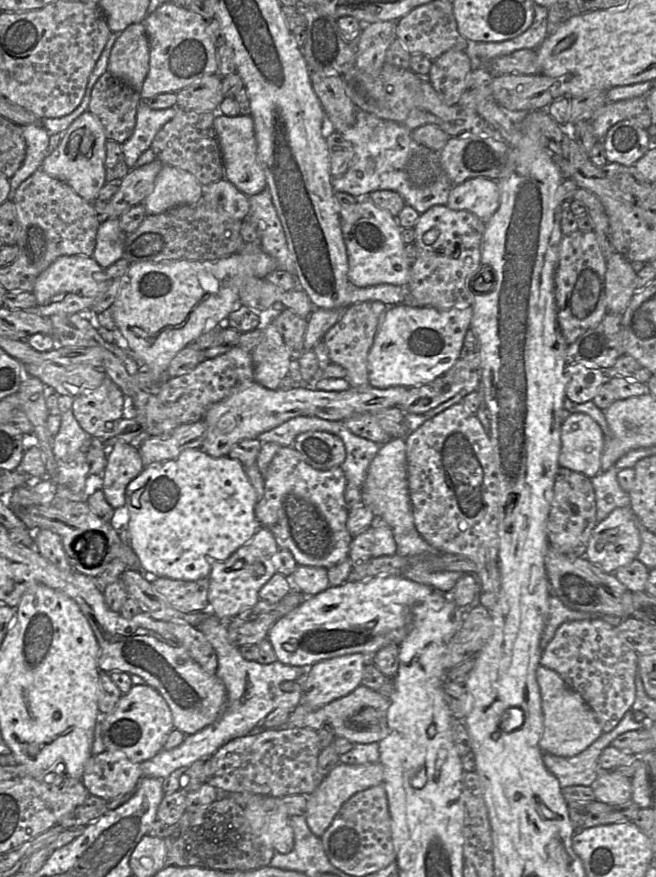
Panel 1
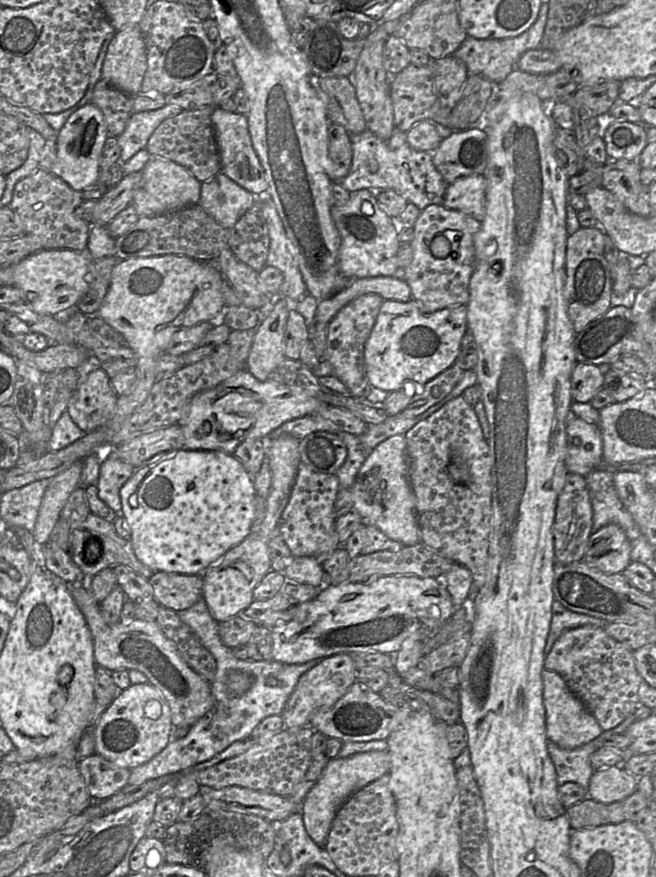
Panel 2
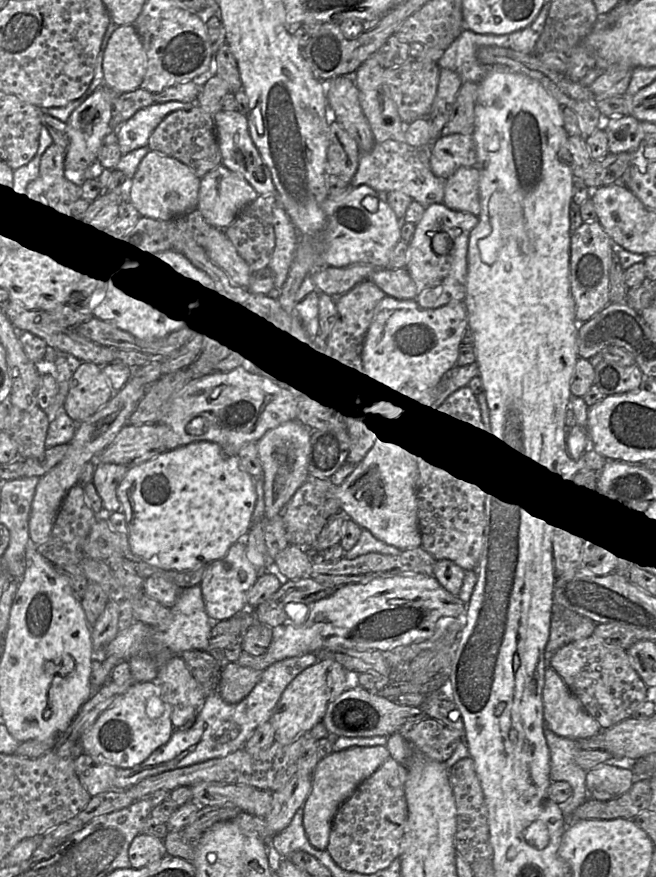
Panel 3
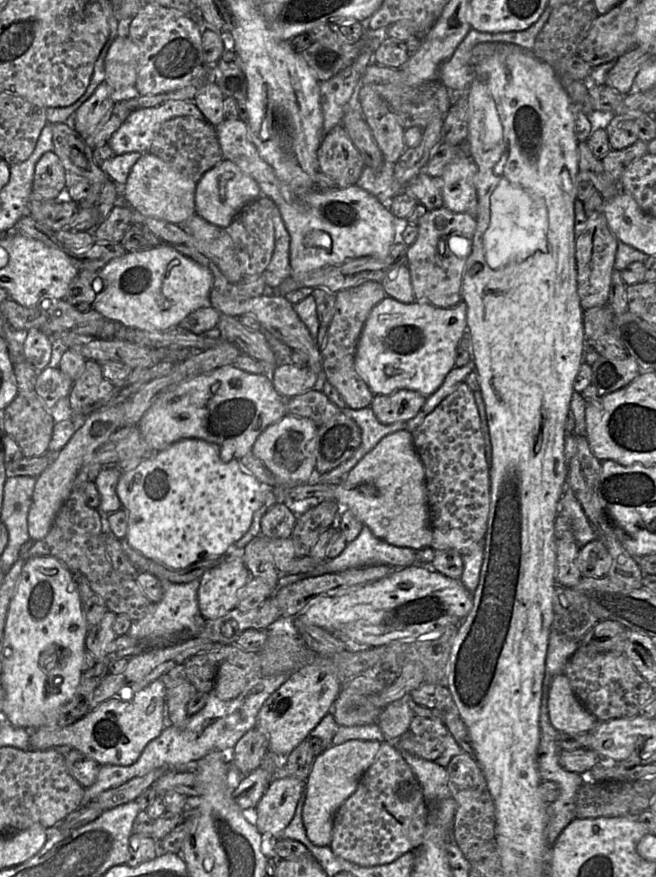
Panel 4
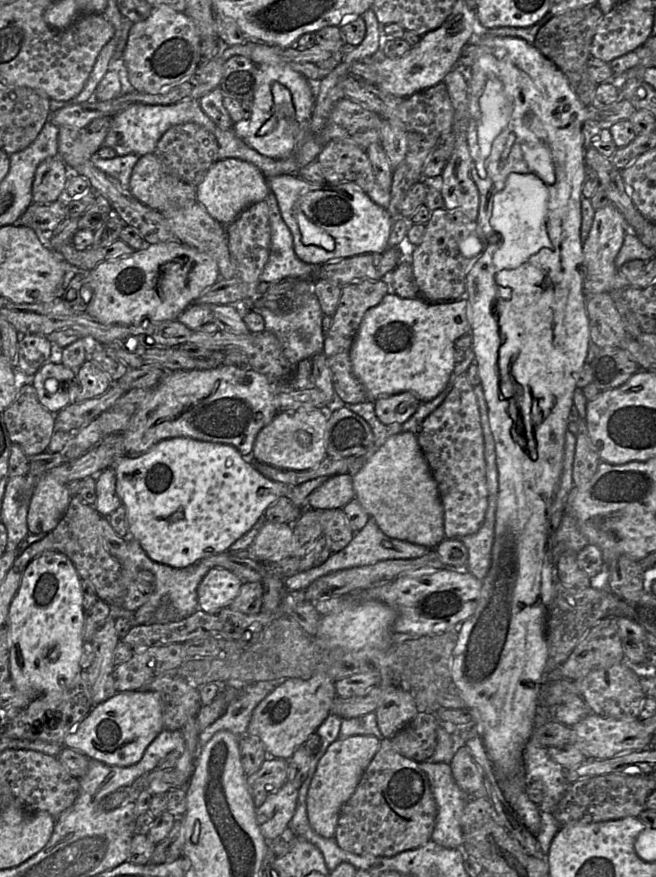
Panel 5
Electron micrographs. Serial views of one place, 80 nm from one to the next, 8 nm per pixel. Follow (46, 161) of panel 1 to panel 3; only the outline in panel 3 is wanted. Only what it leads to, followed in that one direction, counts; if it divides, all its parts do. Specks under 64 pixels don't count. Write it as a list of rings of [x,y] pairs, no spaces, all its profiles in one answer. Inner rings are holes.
[[[105,85],[99,86],[66,121],[69,146],[64,156],[64,177],[77,186],[85,179],[92,178],[90,168],[97,161],[103,138],[112,131],[110,120],[113,113],[113,94]]]

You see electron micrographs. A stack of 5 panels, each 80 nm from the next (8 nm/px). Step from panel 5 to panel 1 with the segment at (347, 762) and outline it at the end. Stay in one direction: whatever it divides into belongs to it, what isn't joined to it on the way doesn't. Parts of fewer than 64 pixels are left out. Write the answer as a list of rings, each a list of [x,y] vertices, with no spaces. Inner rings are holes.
[[[339,762],[307,796],[306,822],[311,831],[321,837],[333,822],[342,805],[356,793],[383,783],[383,766],[373,764],[349,765]]]

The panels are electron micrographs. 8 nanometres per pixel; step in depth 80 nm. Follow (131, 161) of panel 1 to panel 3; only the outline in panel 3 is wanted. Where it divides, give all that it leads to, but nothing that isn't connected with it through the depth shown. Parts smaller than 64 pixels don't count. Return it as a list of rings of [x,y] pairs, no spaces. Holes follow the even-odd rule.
[[[170,101],[153,103],[138,110],[131,118],[112,131],[116,134],[121,155],[140,147],[146,147],[152,132],[169,114],[178,110],[190,110],[196,105],[196,102]]]

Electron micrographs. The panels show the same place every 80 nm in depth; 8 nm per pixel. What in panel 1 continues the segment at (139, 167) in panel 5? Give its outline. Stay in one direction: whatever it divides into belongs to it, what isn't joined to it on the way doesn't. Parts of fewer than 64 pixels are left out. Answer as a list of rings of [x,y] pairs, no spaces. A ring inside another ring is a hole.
[[[164,164],[157,175],[154,190],[141,204],[145,207],[147,215],[154,215],[200,199],[202,199],[202,185],[194,175]]]

